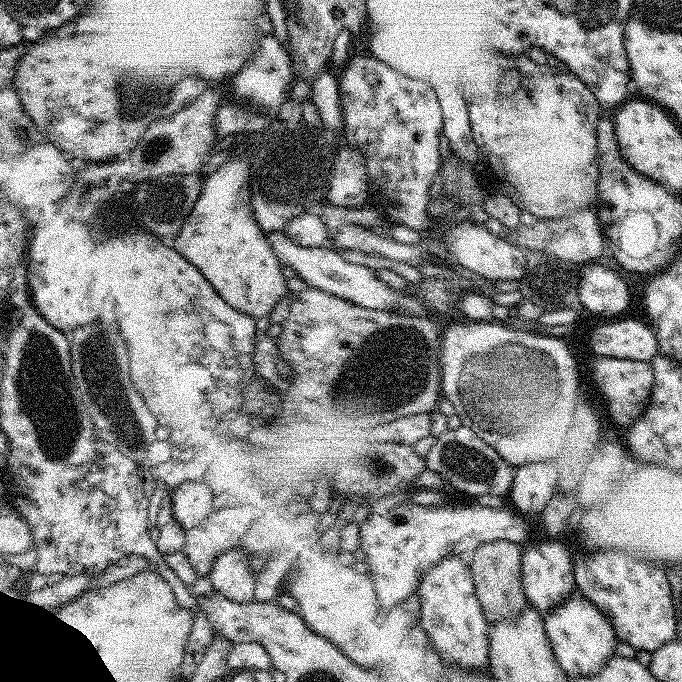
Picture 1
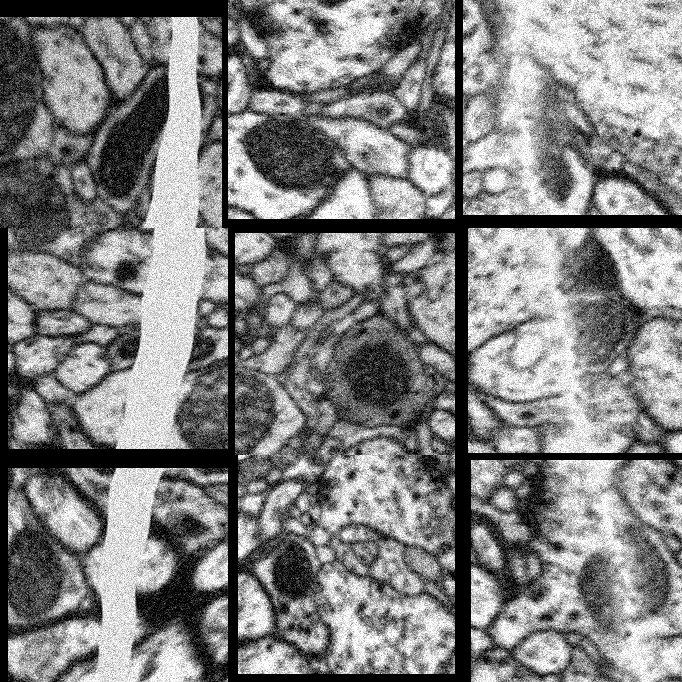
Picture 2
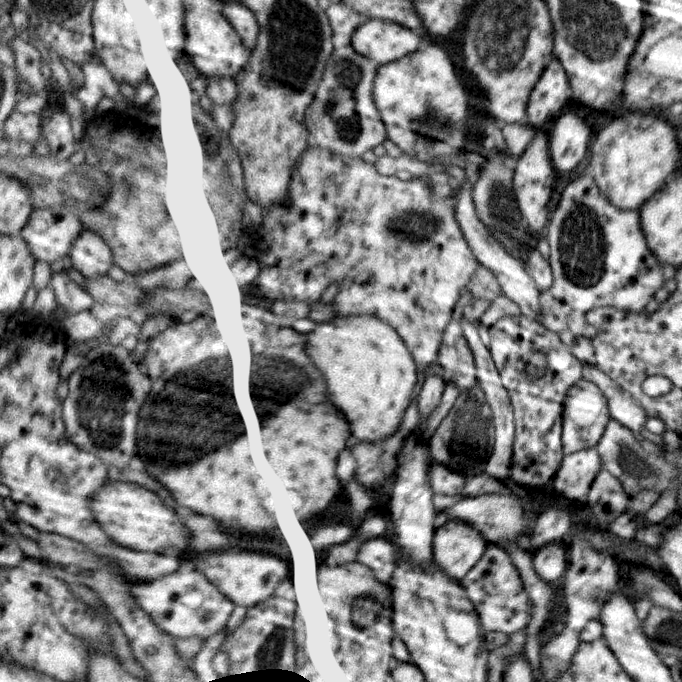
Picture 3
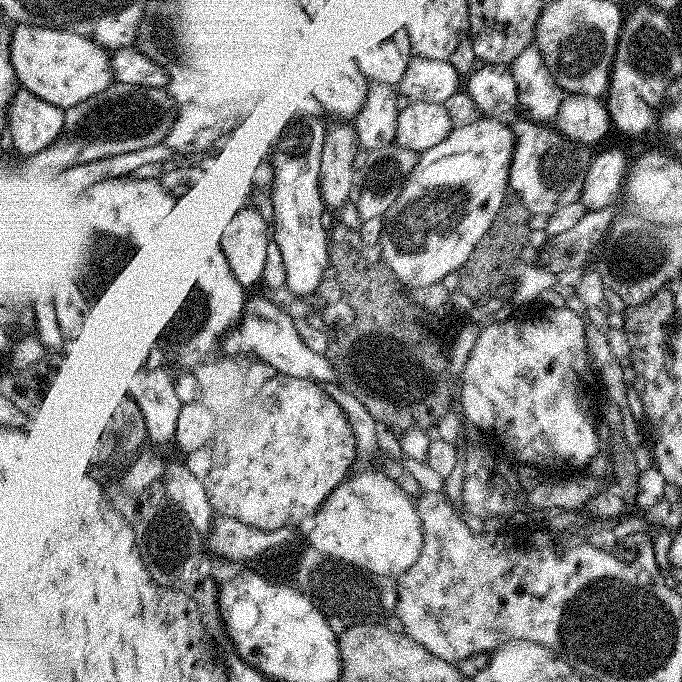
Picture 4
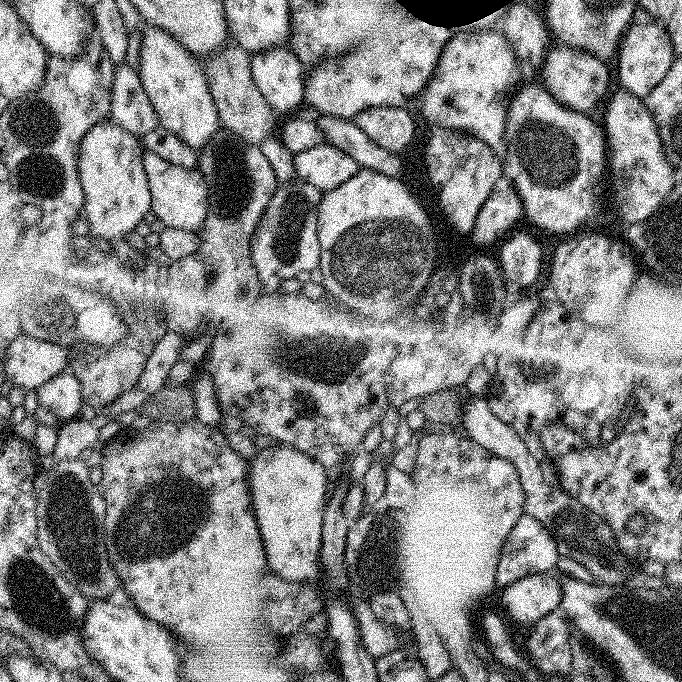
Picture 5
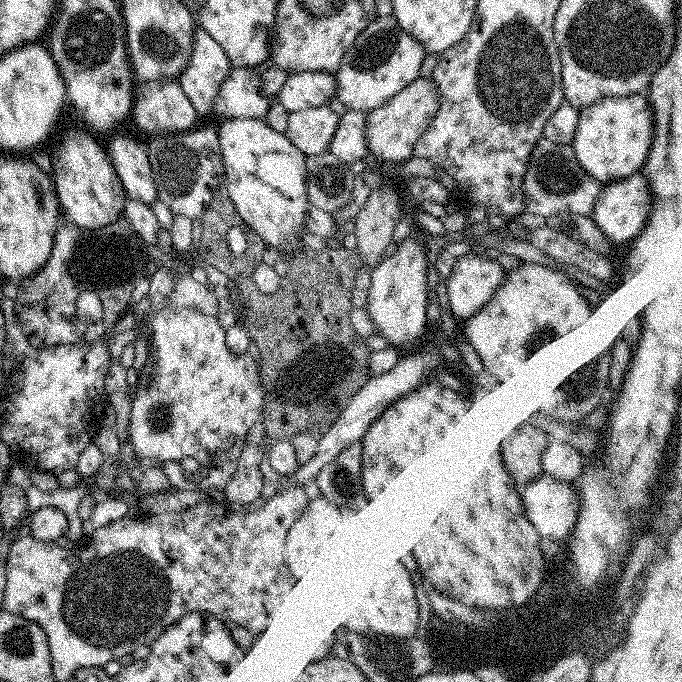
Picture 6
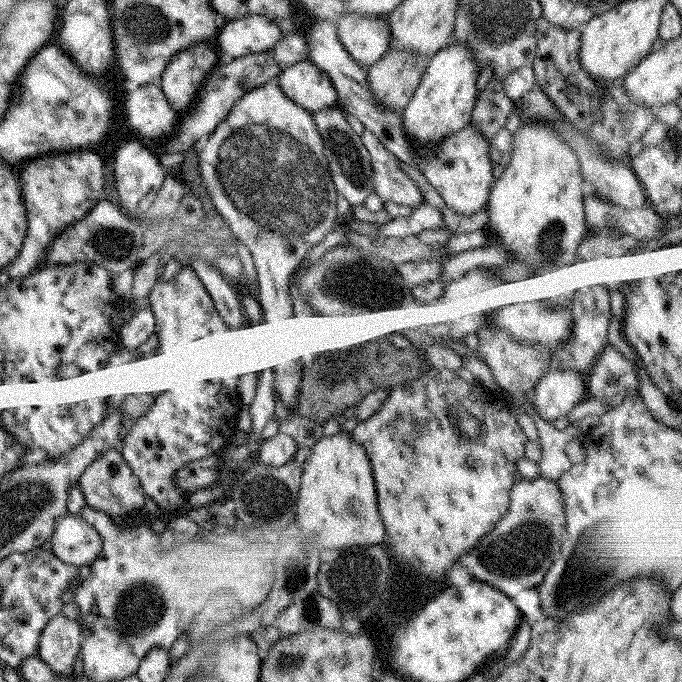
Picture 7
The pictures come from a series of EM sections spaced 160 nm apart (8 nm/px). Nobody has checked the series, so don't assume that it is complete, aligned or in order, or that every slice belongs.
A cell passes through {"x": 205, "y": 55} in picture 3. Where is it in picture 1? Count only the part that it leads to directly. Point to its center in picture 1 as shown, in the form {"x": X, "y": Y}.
{"x": 404, "y": 542}

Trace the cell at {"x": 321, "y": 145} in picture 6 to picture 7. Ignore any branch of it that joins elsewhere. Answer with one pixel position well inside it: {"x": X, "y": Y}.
{"x": 305, "y": 84}

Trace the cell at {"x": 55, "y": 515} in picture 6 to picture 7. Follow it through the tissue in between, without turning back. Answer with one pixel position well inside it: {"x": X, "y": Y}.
{"x": 75, "y": 541}

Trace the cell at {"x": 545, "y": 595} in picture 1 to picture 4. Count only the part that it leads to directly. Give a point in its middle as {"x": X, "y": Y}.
{"x": 376, "y": 125}

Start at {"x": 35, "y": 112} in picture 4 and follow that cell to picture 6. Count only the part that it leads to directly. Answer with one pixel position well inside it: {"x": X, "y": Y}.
{"x": 622, "y": 212}

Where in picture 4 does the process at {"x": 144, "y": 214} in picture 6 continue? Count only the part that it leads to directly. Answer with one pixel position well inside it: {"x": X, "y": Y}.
{"x": 566, "y": 250}

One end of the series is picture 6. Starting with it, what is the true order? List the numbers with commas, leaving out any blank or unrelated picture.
6, 4, 2, 7, 1, 5, 3

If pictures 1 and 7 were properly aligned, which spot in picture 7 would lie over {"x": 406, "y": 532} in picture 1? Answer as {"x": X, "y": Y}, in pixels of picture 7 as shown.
{"x": 456, "y": 155}

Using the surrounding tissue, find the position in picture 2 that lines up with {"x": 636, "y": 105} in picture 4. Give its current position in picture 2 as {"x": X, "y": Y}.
{"x": 92, "y": 654}

